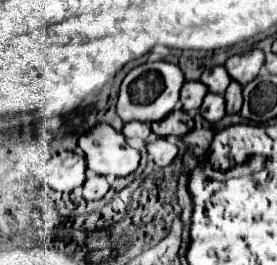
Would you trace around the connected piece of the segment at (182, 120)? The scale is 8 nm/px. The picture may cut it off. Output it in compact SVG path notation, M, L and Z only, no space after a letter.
M175 109L165 119L155 121L151 125L151 129L157 137L171 137L171 135L183 137L185 133L189 133L193 129L193 119L183 109Z

